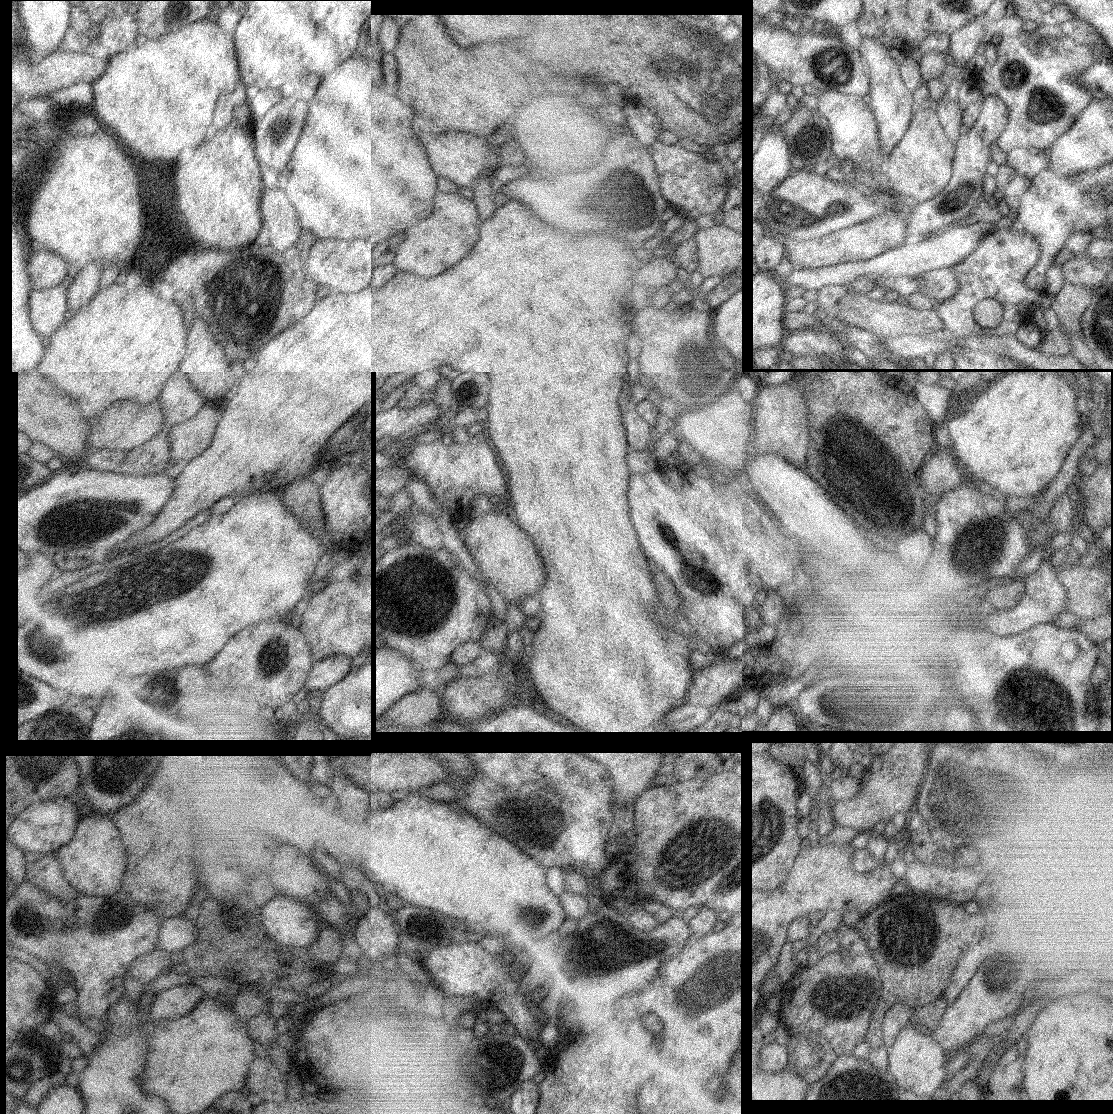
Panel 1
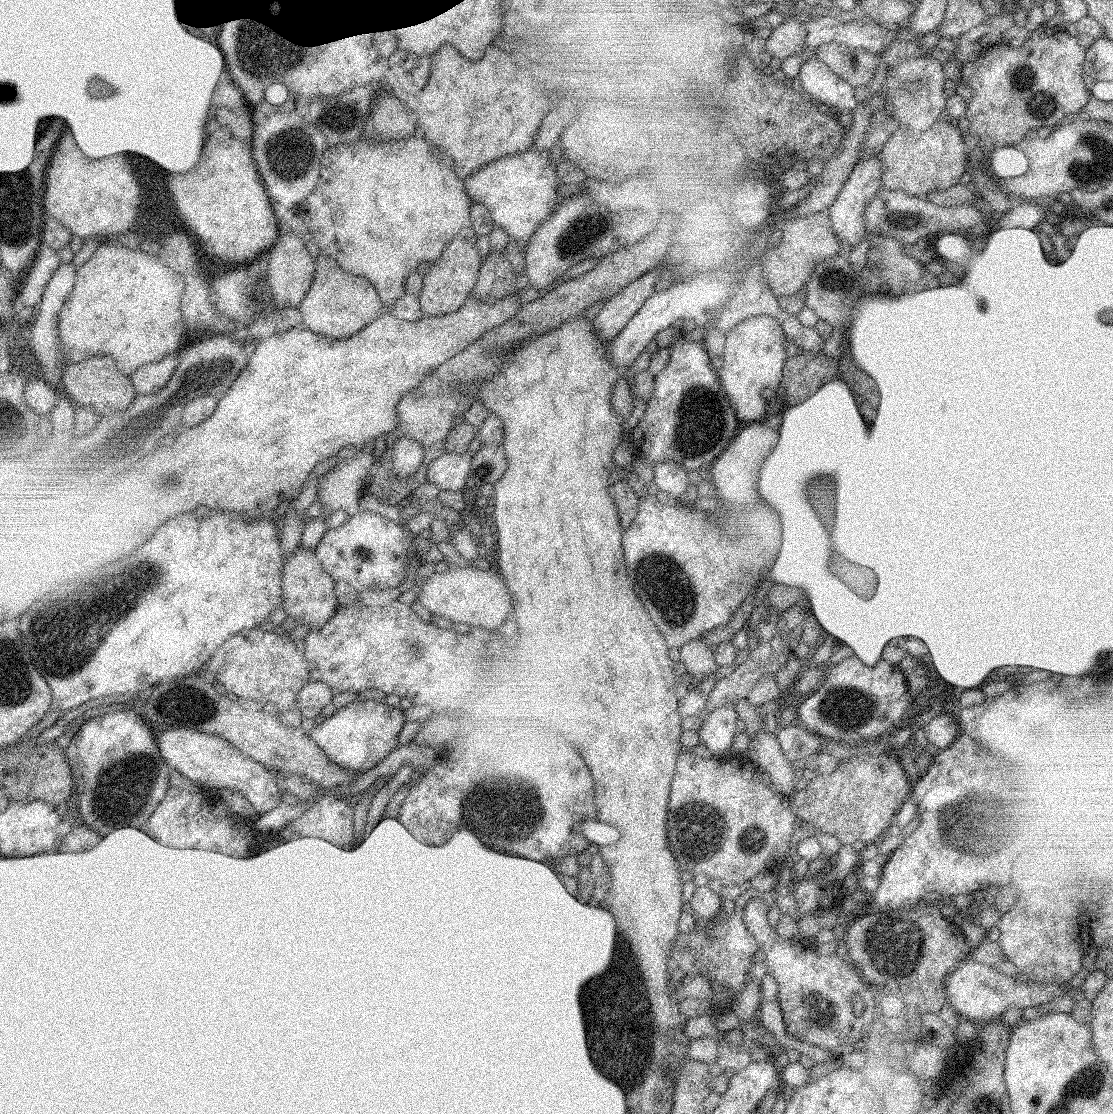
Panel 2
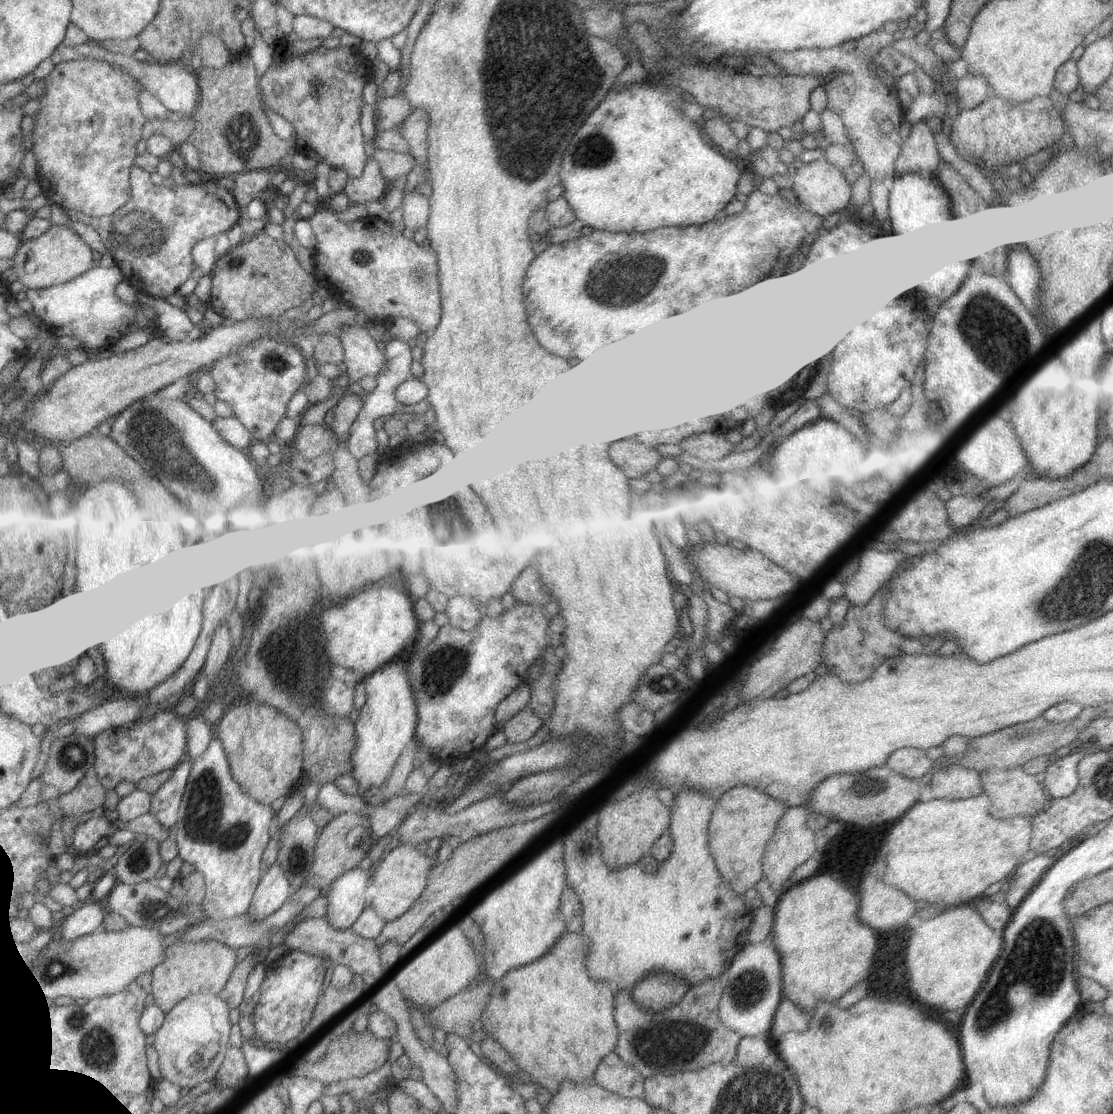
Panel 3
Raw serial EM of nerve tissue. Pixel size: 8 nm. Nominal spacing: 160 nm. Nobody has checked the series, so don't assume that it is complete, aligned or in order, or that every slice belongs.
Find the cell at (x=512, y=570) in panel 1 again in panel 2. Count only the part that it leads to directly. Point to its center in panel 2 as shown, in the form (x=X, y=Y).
(x=464, y=595)

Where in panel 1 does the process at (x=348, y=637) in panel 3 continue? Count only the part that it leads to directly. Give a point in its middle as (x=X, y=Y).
(x=720, y=433)

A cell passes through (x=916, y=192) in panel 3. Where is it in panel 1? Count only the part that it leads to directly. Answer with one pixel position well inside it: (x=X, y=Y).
(x=288, y=923)

